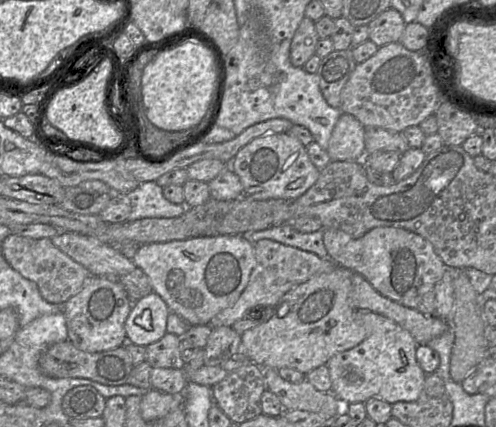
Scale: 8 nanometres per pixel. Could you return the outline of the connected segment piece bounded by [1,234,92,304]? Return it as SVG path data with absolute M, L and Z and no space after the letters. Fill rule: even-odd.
M10 234L2 242L1 253L14 270L35 282L43 299L52 304L65 304L92 276L86 268L57 248L50 238L32 239Z

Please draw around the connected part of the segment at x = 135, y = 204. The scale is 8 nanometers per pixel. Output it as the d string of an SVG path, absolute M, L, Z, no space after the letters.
M156 181L140 183L129 192L131 212L127 221L143 218L174 218L182 215L187 207L184 204L173 204L163 195L163 188Z

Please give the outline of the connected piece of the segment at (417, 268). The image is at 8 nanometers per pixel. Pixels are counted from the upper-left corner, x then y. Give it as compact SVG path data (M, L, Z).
M375 227L360 238L353 238L336 228L323 229L323 243L328 256L338 266L362 275L382 296L425 315L434 315L435 285L441 280L448 268L428 240L419 234L398 227Z

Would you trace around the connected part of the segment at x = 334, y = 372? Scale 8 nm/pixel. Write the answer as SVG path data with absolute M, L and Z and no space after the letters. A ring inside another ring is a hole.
M358 310L358 322L366 330L366 339L354 348L337 353L326 363L331 393L342 406L365 403L369 398L380 398L389 404L416 401L426 379L416 359L418 343L397 323L372 311Z

